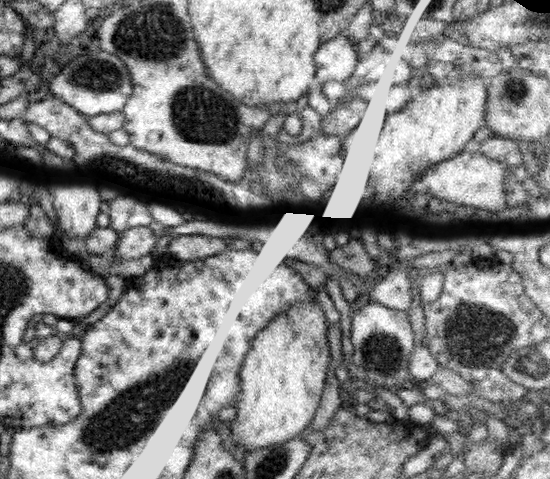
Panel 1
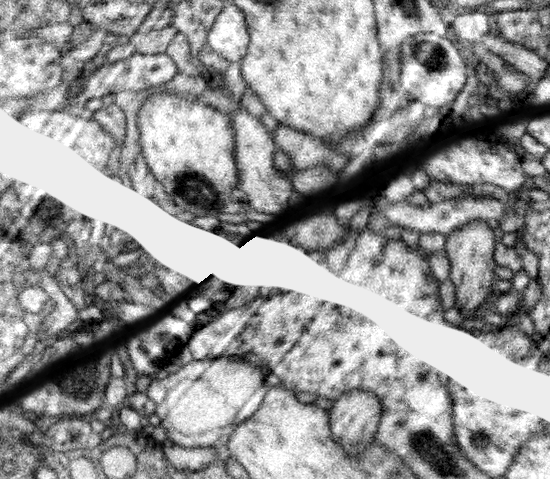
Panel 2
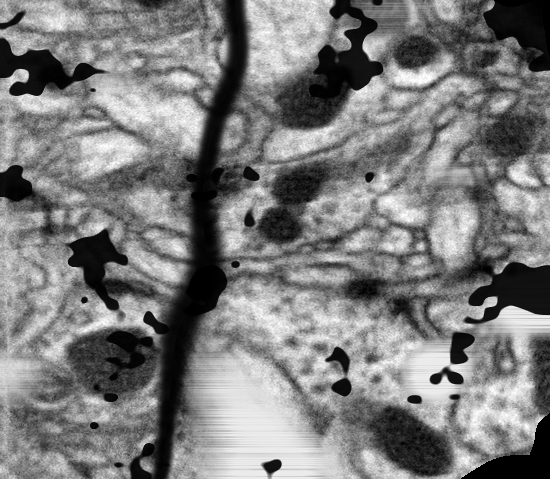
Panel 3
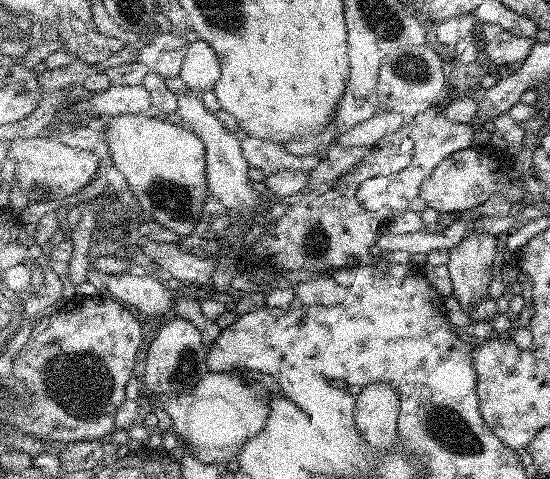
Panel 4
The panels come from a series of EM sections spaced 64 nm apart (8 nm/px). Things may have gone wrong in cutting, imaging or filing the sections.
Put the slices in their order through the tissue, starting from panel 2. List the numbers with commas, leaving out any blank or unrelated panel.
2, 4, 3, 1

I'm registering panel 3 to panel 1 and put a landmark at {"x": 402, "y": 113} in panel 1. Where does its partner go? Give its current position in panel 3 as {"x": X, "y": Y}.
{"x": 178, "y": 92}

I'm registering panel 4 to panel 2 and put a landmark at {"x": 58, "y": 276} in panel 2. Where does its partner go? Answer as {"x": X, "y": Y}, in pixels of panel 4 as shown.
{"x": 46, "y": 252}

